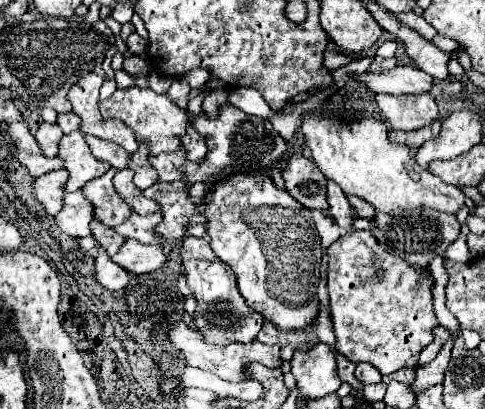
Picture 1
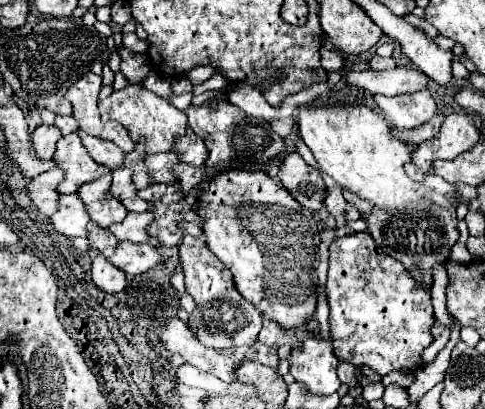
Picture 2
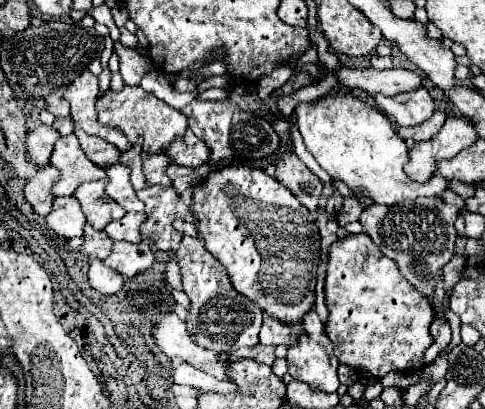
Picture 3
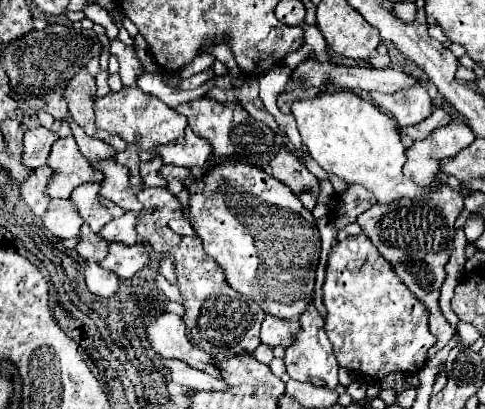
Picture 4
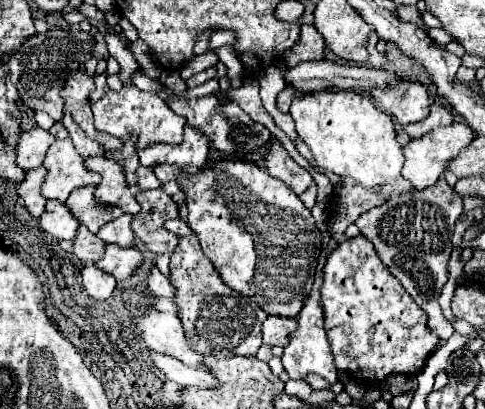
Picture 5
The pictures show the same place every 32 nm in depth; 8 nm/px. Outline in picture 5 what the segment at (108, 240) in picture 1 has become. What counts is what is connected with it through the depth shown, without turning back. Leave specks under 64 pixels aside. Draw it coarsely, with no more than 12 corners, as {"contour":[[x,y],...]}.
{"contour":[[78,228],[72,252],[86,264],[100,258],[104,244]]}

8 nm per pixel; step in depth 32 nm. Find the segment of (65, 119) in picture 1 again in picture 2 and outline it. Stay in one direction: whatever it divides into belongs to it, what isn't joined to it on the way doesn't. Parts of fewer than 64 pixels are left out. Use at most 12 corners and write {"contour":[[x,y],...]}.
{"contour":[[56,116],[62,134],[76,132],[74,116]]}

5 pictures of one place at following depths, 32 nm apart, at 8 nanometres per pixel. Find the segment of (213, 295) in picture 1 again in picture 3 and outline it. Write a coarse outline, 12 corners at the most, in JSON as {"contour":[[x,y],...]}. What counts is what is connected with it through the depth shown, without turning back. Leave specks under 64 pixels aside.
{"contour":[[200,236],[176,250],[186,324],[218,354],[256,346],[264,312]]}

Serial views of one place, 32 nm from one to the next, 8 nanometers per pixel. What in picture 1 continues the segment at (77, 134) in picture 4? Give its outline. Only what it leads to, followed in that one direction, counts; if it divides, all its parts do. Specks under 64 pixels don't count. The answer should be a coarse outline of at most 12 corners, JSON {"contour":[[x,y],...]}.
{"contour":[[84,136],[94,158],[112,168],[126,168],[122,146]]}

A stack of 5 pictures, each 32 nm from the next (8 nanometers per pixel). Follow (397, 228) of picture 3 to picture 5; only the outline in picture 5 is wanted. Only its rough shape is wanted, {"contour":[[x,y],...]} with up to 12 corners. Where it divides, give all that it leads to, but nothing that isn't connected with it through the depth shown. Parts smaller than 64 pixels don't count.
{"contour":[[442,178],[354,222],[444,344],[462,198]]}

